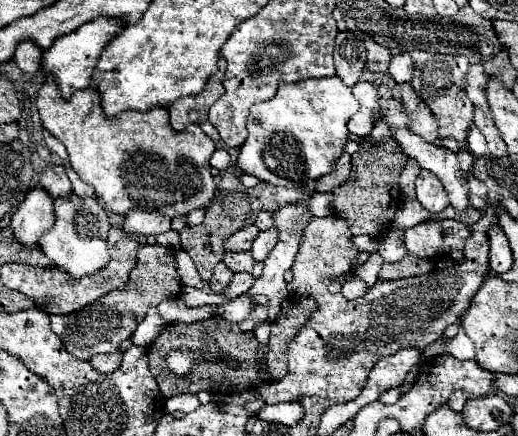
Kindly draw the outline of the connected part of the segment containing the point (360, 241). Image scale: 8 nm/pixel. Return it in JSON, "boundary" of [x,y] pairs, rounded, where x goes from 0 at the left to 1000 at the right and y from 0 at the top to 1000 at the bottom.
{"boundary":[[[681,544],[681,557],[693,576],[708,576],[708,580],[728,576],[728,548],[724,544]]]}

